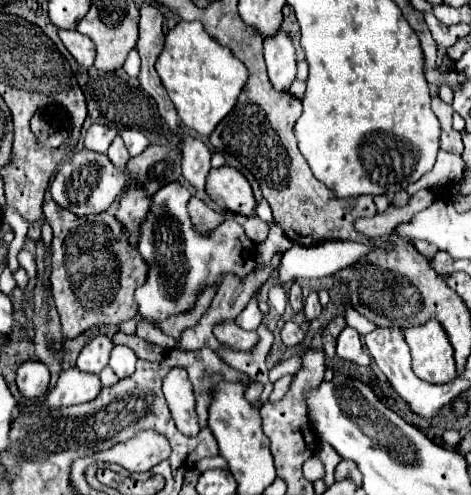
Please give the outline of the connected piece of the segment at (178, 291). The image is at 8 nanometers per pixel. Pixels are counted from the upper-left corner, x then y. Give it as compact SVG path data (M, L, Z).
M179 182L163 186L151 198L147 218L139 228L137 250L141 252L149 268L149 276L145 284L137 288L135 302L139 306L139 314L151 322L159 322L169 316L189 312L195 306L199 294L211 286L219 286L225 274L247 278L255 272L255 242L245 236L241 224L229 218L223 224L219 224L213 232L201 234L189 222L189 198L189 190Z

